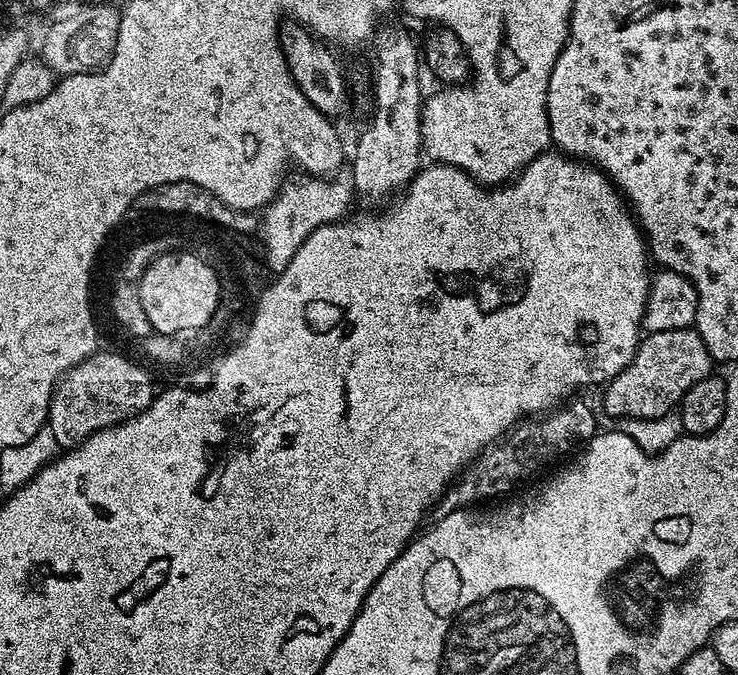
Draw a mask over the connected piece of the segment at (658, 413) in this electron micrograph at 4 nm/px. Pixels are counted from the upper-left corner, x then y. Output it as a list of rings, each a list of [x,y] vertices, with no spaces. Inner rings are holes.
[[[695,327],[683,328],[682,330],[662,330],[661,332],[647,333],[641,339],[639,348],[636,349],[634,358],[622,374],[609,380],[603,389],[604,400],[608,408],[619,418],[629,420],[661,420],[663,416],[669,415],[679,405],[680,399],[694,386],[694,382],[702,382],[708,376],[713,375],[714,361],[706,350],[706,342],[702,342],[699,332]]]

